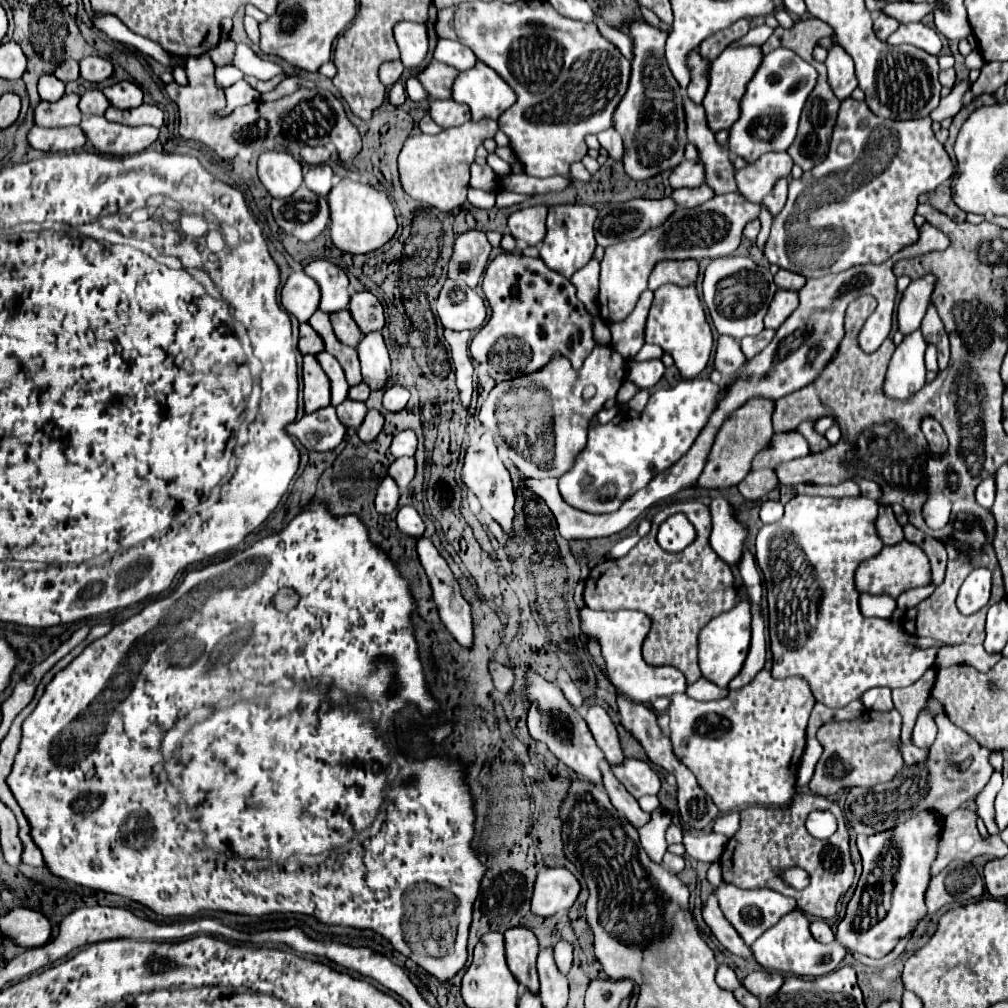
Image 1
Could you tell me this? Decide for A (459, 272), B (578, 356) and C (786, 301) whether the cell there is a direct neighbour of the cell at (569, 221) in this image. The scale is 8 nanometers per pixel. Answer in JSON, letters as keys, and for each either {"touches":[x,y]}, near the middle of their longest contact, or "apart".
{"A":"apart","B":{"touches":[553,270]},"C":"apart"}

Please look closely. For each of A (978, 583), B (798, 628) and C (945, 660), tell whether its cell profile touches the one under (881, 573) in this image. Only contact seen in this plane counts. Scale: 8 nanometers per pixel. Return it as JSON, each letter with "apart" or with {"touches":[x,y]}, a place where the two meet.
{"A":"apart","B":{"touches":[860,564]},"C":"apart"}

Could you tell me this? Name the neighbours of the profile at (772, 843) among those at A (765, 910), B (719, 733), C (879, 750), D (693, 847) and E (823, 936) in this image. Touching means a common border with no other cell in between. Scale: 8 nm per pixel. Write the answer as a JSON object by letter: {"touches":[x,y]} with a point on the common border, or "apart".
{"A":{"touches":[766,888]},"B":{"touches":[770,806]},"C":{"touches":[821,795]},"D":{"touches":[722,851]},"E":{"touches":[821,918]}}

